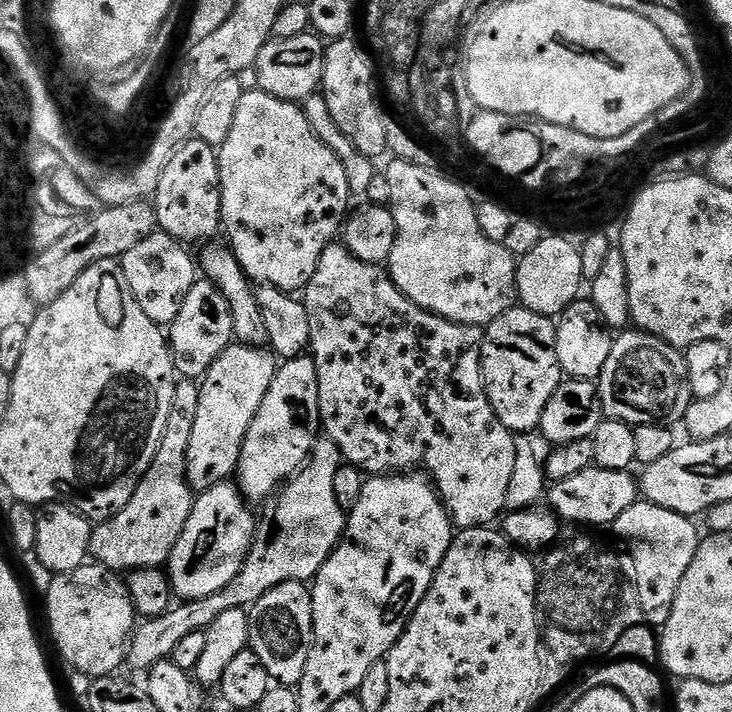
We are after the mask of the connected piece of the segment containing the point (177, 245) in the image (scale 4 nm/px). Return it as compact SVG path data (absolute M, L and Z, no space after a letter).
M157 230L142 238L138 246L126 250L126 254L120 257L120 269L126 274L126 286L130 286L134 302L142 306L150 322L161 326L172 324L174 318L178 318L178 310L182 310L186 294L190 294L190 290L196 285L198 264L193 254L191 256L187 251L191 252L181 241Z

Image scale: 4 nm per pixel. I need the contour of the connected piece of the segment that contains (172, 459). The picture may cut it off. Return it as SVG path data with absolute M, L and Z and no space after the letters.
M181 379L177 383L174 402L166 418L166 434L162 434L162 446L158 446L150 470L146 470L142 482L138 482L134 498L122 506L113 520L97 523L92 529L90 556L95 563L117 574L167 565L174 546L178 546L178 538L182 538L182 530L186 530L194 499L186 474L186 454L194 434L194 418L198 418L199 397L197 381Z

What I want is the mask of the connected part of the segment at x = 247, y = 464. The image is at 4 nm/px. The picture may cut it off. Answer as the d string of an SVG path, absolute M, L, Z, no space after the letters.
M311 355L285 360L277 367L274 382L270 382L270 390L266 390L254 422L250 422L246 442L242 442L235 479L245 500L255 502L271 497L308 463L312 447L322 432L319 393L316 364Z

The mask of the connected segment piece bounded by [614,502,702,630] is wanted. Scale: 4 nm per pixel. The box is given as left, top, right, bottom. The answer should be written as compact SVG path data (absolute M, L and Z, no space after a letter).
M637 502L630 506L630 510L622 510L616 519L614 531L624 543L628 560L632 563L627 565L627 575L640 600L644 619L653 629L663 629L664 623L670 618L678 586L682 586L682 578L686 570L690 570L690 562L694 562L702 536L696 533L692 524L695 523L689 517L647 502Z

